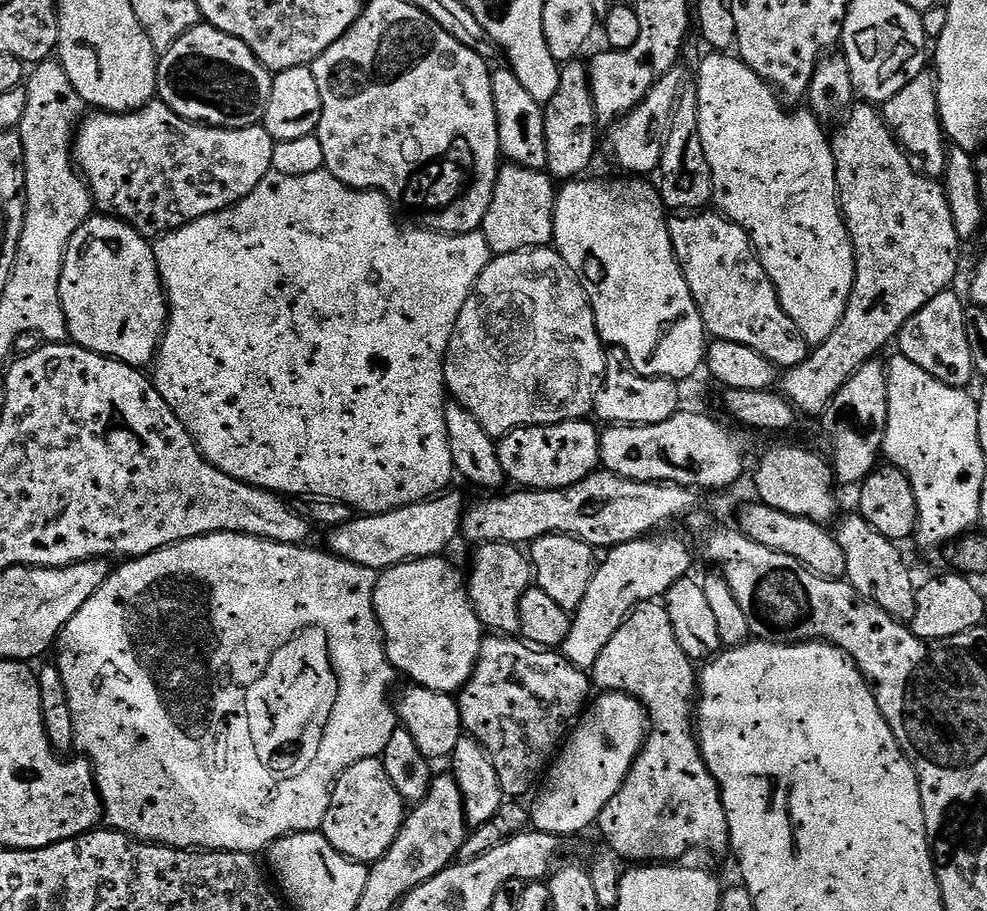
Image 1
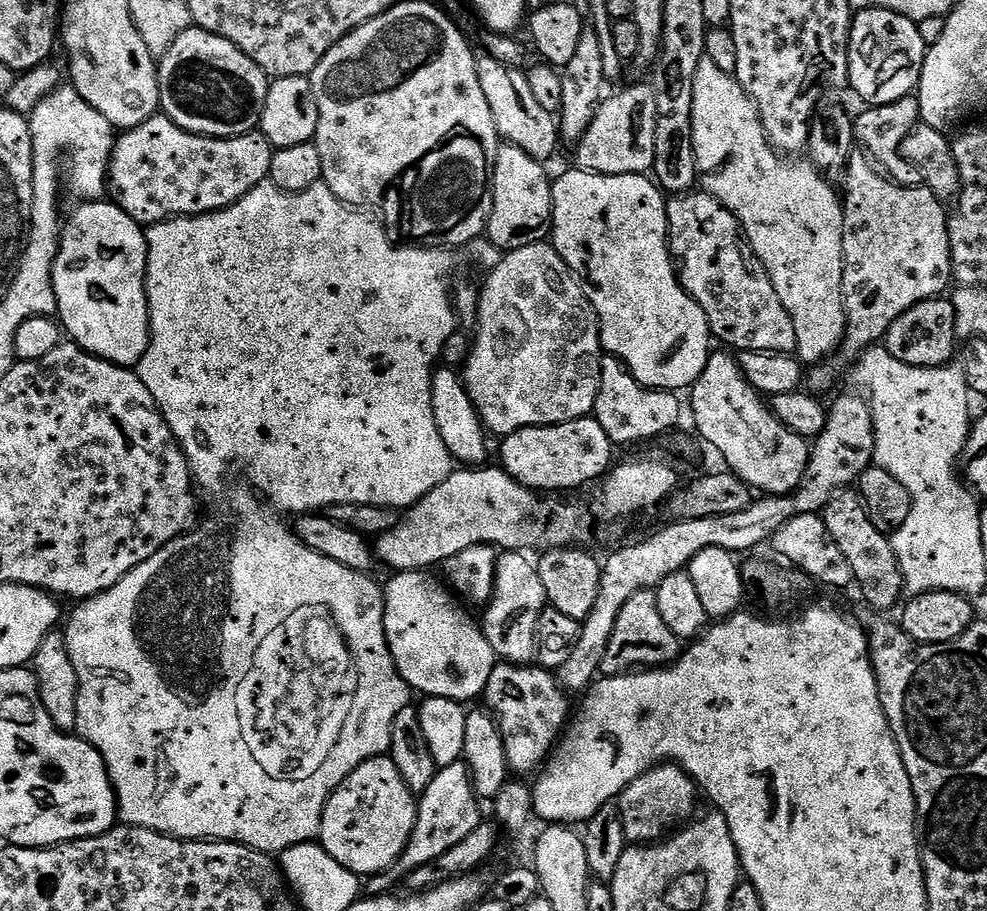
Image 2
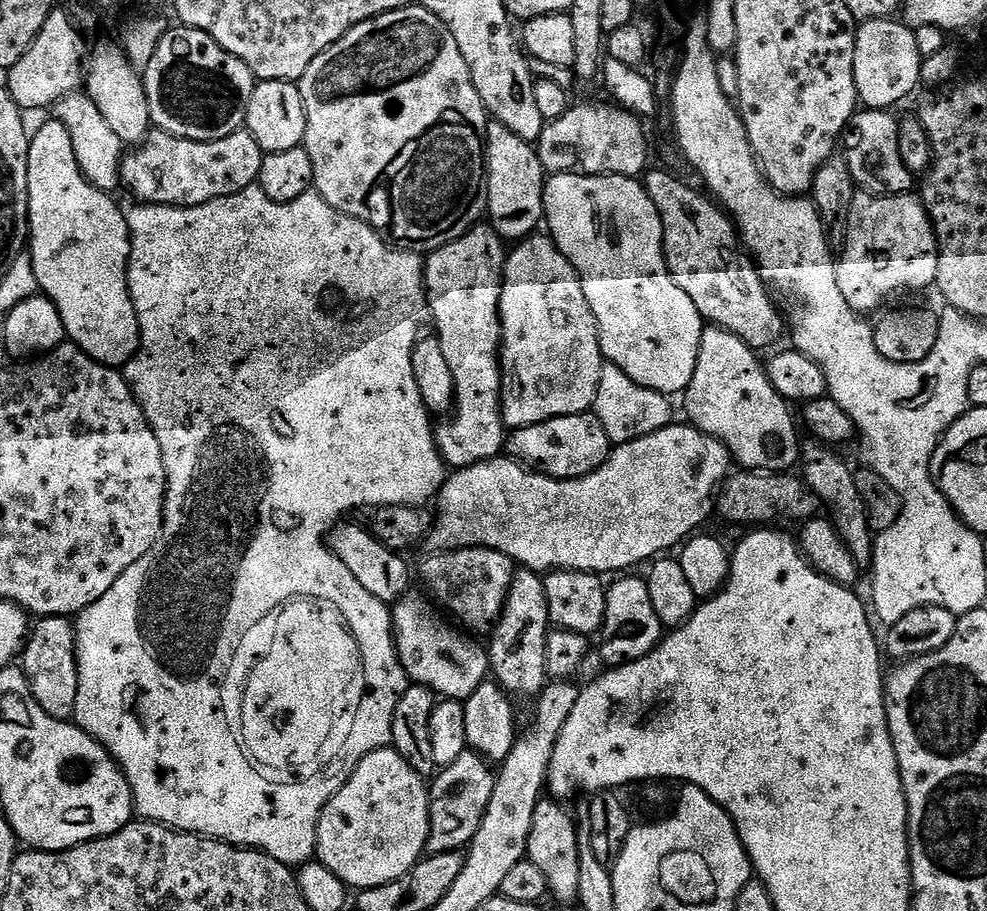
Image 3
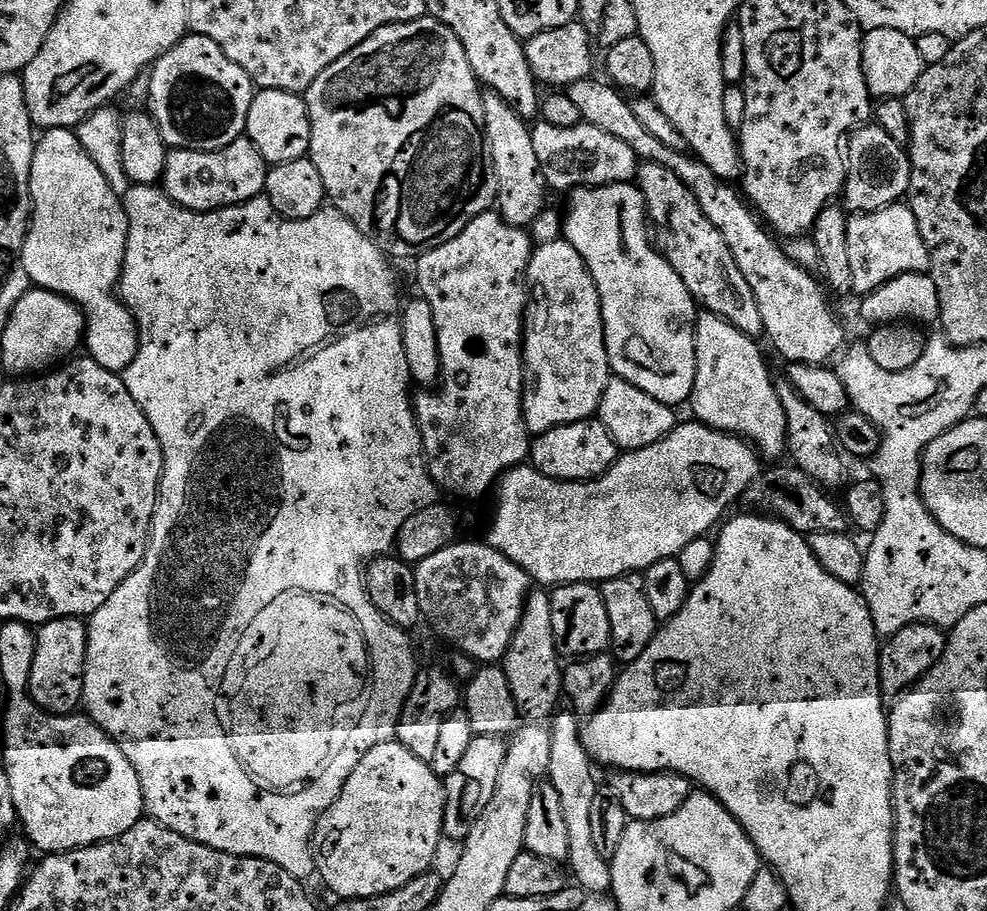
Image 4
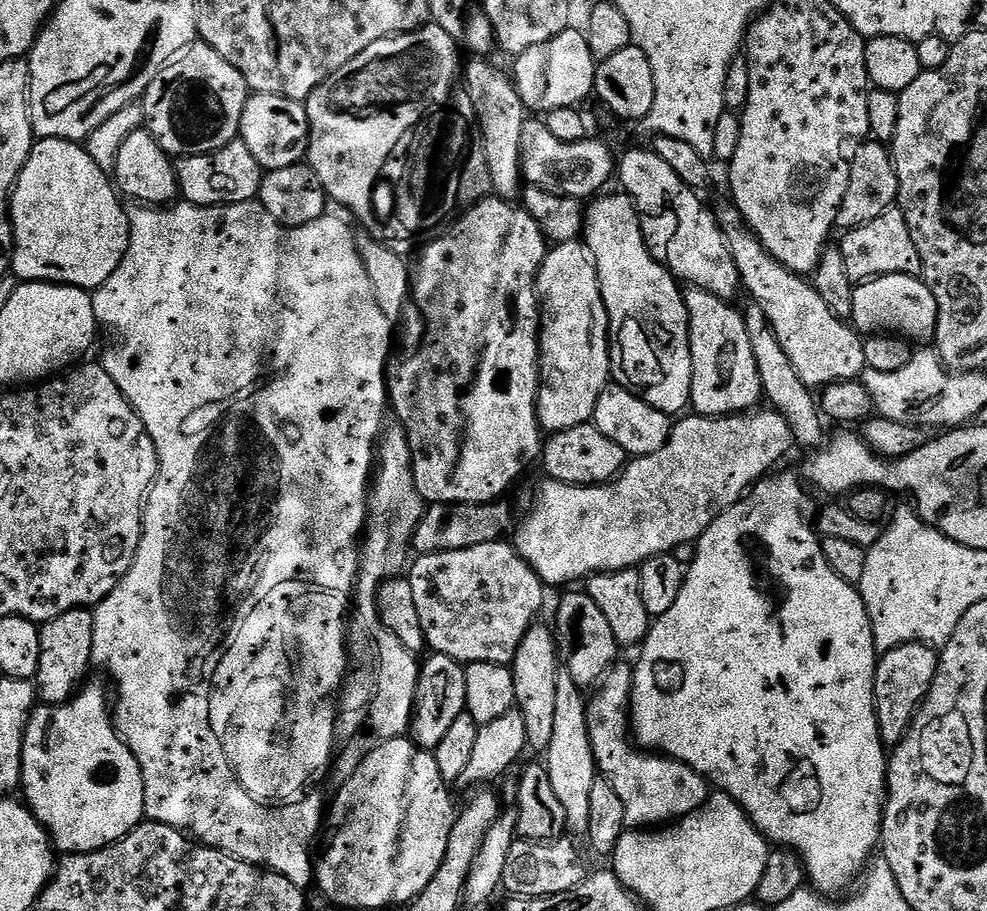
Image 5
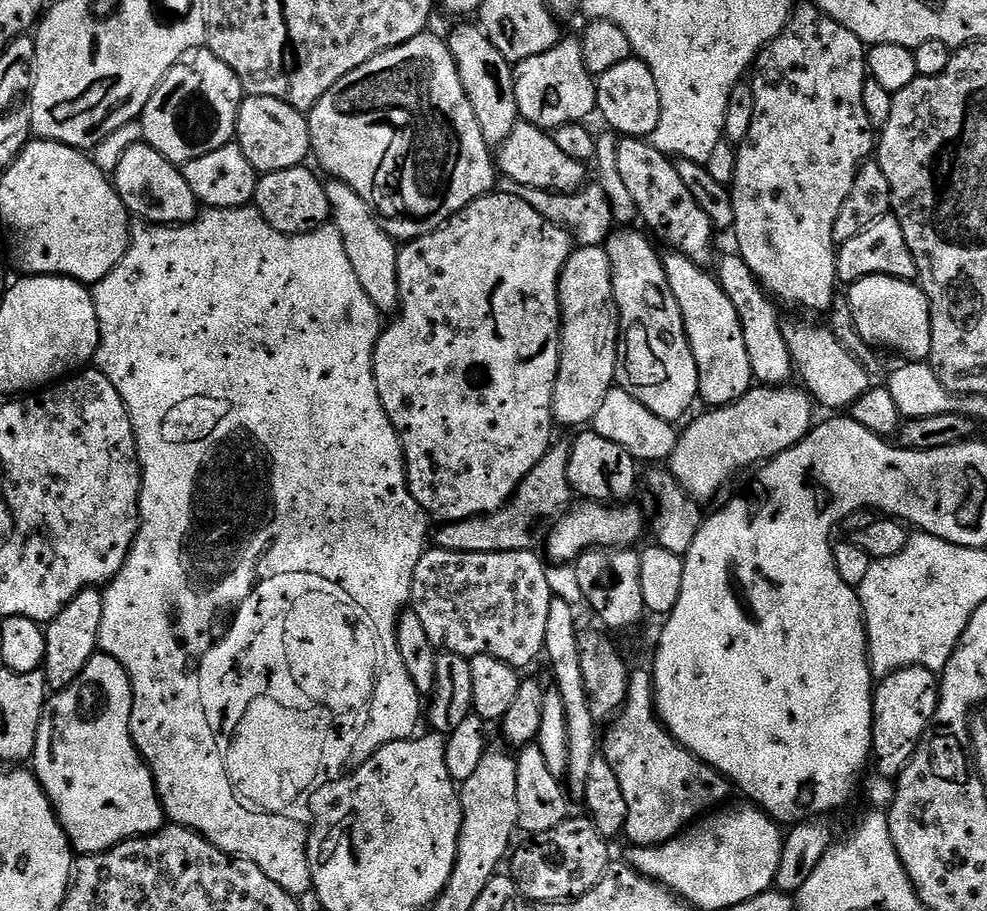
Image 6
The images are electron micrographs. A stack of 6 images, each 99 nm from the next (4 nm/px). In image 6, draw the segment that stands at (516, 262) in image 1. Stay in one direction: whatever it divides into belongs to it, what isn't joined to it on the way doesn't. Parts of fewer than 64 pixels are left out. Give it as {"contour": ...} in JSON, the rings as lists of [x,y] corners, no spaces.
{"contour":[[[577,247],[560,275],[560,365],[552,403],[552,415],[557,425],[591,425],[594,414],[598,414],[598,406],[602,406],[602,398],[616,384],[619,342],[620,311],[614,298],[612,267],[607,251],[603,247]]]}

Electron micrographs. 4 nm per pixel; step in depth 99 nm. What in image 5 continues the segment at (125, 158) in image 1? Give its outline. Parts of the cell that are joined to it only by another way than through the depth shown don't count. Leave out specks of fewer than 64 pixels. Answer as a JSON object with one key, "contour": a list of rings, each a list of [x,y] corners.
{"contour":[[[239,138],[222,146],[217,152],[185,156],[175,161],[176,180],[180,184],[179,195],[189,204],[203,208],[219,204],[237,204],[255,200],[260,195],[260,183],[264,181],[265,169],[260,167],[258,158],[250,154],[250,146]]]}

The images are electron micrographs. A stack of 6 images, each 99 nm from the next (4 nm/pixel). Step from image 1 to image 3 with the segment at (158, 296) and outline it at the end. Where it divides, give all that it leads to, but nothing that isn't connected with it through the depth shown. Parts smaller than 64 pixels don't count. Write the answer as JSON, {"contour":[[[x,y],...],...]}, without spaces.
{"contour":[[[59,119],[35,129],[28,146],[28,223],[30,251],[39,291],[51,300],[64,323],[67,339],[81,348],[91,360],[109,366],[123,366],[140,350],[140,323],[128,289],[128,260],[132,251],[132,235],[128,233],[128,217],[107,192],[95,188],[84,177],[70,142],[70,130]]]}

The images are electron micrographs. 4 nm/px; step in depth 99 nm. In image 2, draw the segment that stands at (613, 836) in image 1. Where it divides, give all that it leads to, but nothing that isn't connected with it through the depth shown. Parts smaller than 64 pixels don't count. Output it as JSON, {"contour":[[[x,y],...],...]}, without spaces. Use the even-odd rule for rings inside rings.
{"contour":[[[641,590],[630,598],[618,614],[614,622],[614,634],[610,634],[610,642],[600,659],[600,672],[604,676],[623,676],[637,666],[667,666],[681,655],[682,641],[679,640],[662,622],[662,614],[658,614],[656,593],[652,590]],[[671,762],[657,764],[649,772],[630,782],[627,790],[618,797],[625,841],[632,846],[647,846],[663,841],[677,826],[693,819],[696,796],[698,797],[696,781],[680,765]]]}

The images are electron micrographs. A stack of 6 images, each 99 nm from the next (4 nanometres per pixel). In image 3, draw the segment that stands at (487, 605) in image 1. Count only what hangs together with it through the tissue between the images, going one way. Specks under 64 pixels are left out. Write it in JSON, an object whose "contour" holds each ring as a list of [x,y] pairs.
{"contour":[[[517,571],[513,575],[508,601],[502,610],[500,620],[490,633],[492,645],[489,643],[486,648],[491,675],[494,677],[495,683],[499,684],[505,692],[513,697],[532,696],[531,698],[536,698],[544,691],[550,680],[548,663],[546,662],[546,642],[549,631],[548,603],[546,602],[543,579],[535,572]]]}

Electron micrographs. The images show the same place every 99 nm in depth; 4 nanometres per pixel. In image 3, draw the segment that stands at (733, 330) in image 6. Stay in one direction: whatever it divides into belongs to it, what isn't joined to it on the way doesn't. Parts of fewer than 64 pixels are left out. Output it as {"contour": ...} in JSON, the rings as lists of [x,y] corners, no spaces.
{"contour":[[[705,327],[698,366],[684,404],[693,428],[724,443],[741,469],[787,473],[802,456],[802,440],[796,437],[796,420],[789,401],[770,382],[757,353],[725,328]]]}

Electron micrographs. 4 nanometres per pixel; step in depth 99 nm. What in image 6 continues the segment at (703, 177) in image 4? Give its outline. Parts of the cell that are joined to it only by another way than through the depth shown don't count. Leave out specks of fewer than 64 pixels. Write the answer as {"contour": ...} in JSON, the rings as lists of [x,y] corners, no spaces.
{"contour":[[[784,324],[784,337],[786,338],[786,346],[790,346],[790,358],[792,359],[792,367],[795,375],[800,376],[799,383],[803,385],[809,396],[817,405],[820,404],[824,408],[844,408],[851,409],[854,402],[858,402],[858,398],[862,398],[862,394],[866,394],[868,388],[873,387],[874,380],[867,369],[860,364],[858,358],[846,350],[842,343],[838,342],[838,338],[831,333],[828,326],[820,324]]]}

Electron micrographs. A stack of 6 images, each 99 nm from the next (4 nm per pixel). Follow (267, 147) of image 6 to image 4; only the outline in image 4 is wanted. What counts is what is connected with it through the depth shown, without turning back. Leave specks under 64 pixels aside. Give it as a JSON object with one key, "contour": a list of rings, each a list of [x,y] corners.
{"contour":[[[265,88],[253,95],[246,135],[254,142],[254,146],[258,146],[258,154],[262,154],[262,158],[270,166],[305,159],[310,153],[311,133],[308,101],[303,95],[281,88],[278,90]]]}

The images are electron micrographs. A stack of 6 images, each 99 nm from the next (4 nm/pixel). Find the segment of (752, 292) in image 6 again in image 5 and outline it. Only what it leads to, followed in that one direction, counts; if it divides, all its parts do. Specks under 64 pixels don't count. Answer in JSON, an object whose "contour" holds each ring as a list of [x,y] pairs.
{"contour":[[[749,303],[747,307],[743,309],[744,325],[746,334],[750,334],[750,350],[754,350],[754,366],[758,366],[758,378],[764,391],[763,399],[769,400],[772,403],[769,405],[778,414],[782,414],[782,418],[786,418],[792,431],[792,439],[799,447],[801,444],[807,450],[819,449],[826,440],[825,421],[813,389],[808,388],[802,378],[798,378],[798,370],[794,370],[786,350],[782,350],[782,342],[778,342],[766,314],[762,314],[762,306]]]}

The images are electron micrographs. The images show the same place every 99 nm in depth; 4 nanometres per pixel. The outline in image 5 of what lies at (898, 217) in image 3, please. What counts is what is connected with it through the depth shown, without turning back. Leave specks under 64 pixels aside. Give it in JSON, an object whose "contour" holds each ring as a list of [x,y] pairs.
{"contour":[[[893,206],[874,218],[874,222],[847,229],[843,235],[844,241],[839,241],[838,247],[853,282],[873,280],[884,275],[920,276],[922,258],[918,258],[918,246],[914,246],[914,238],[910,238],[910,226],[906,226],[906,218],[899,207]]]}

